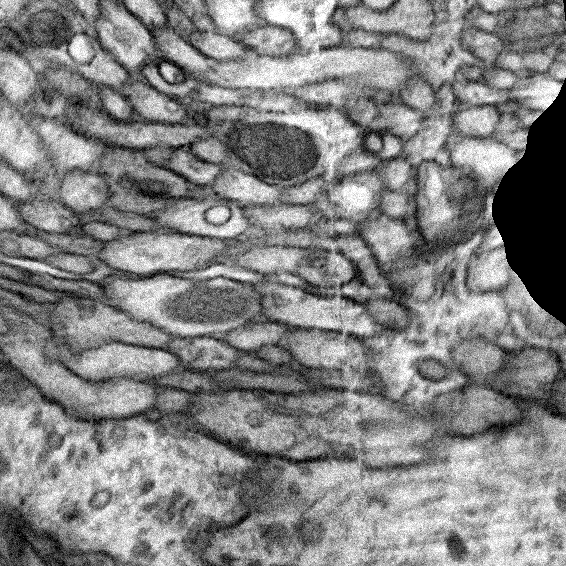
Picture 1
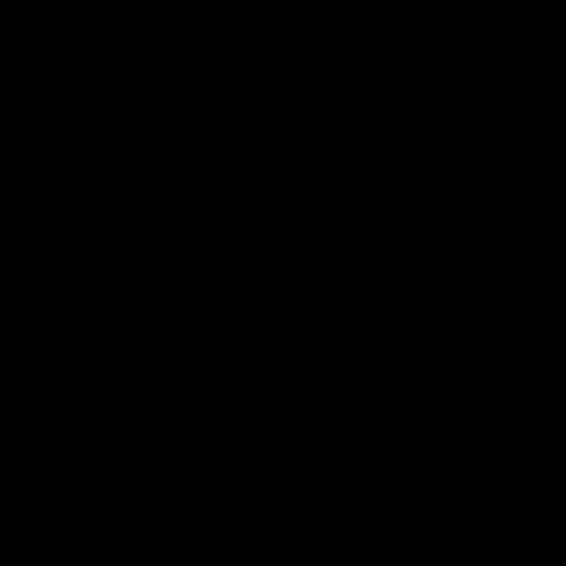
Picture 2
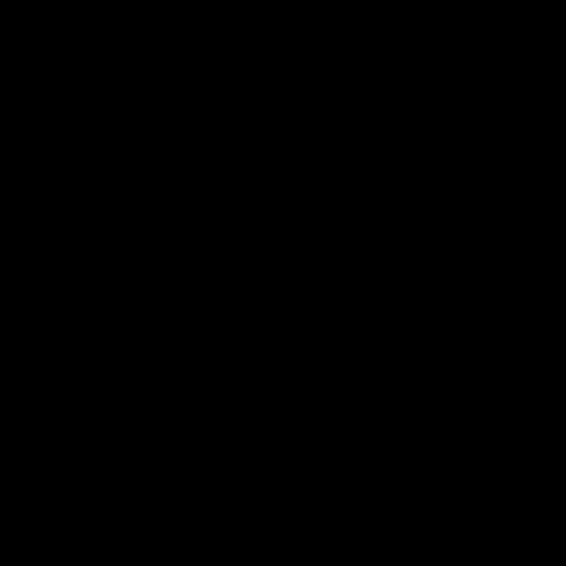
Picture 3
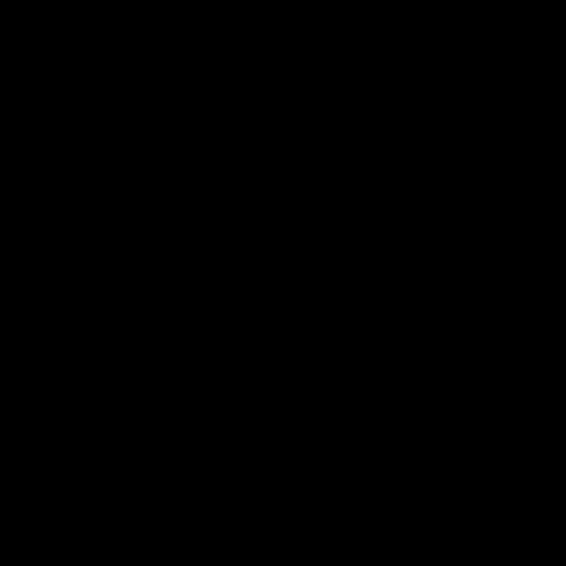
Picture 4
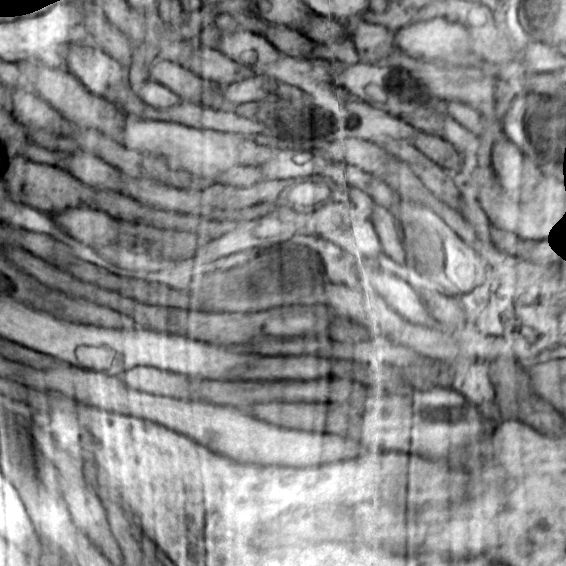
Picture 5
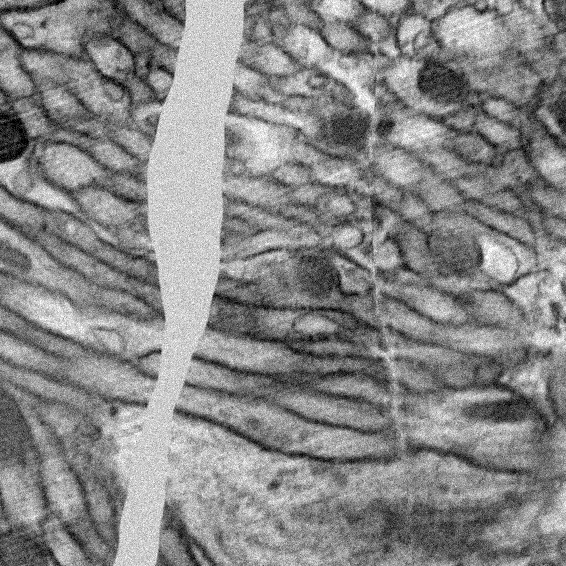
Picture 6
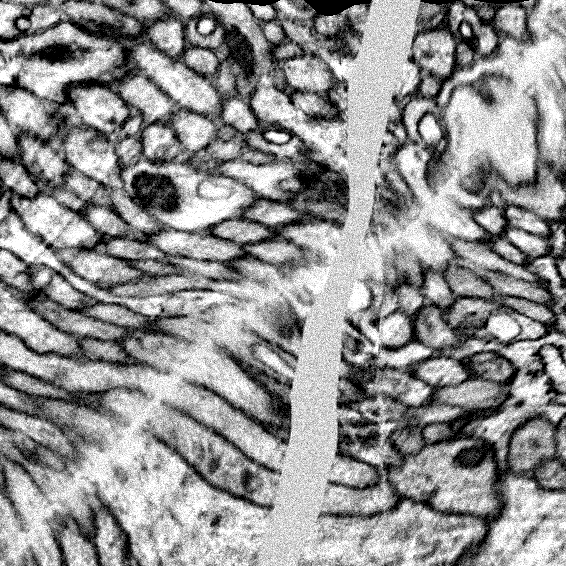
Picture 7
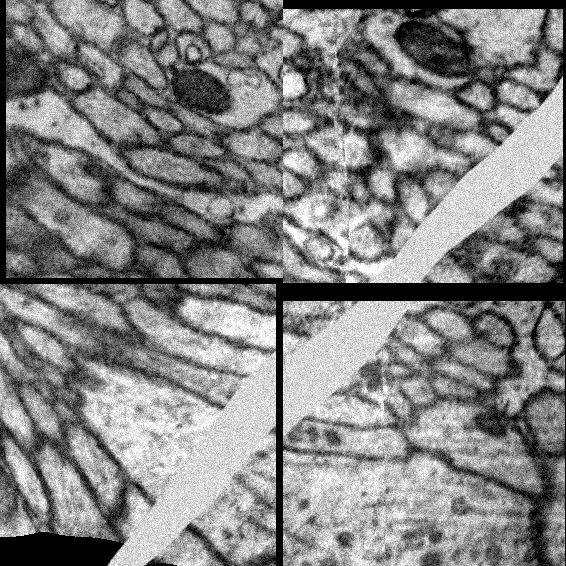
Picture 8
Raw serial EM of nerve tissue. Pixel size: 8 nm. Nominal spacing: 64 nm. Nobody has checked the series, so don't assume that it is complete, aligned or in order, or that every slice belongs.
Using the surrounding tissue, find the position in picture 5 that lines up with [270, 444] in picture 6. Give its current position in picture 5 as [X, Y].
[236, 459]

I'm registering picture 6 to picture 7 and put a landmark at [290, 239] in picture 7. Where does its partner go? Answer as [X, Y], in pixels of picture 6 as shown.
[328, 183]

